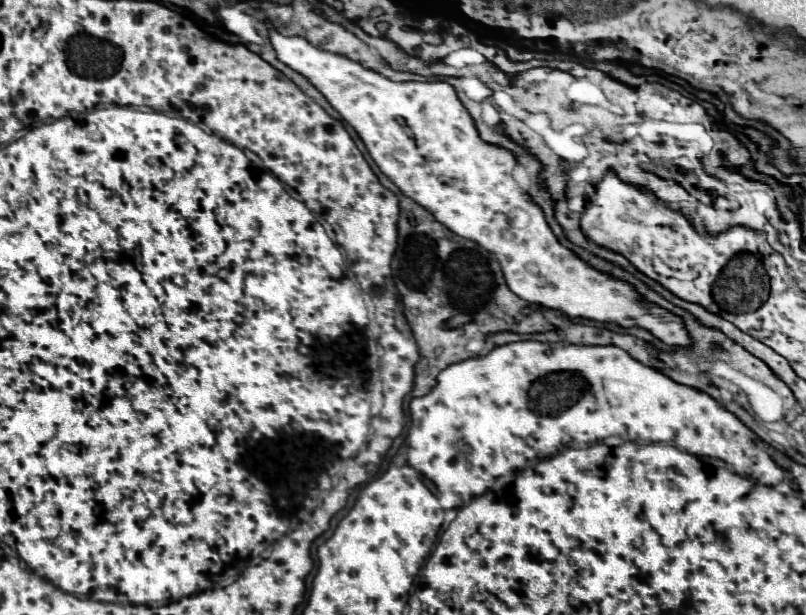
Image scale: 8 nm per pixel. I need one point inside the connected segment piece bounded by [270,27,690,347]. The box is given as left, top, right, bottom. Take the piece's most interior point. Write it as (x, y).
(419, 134)

